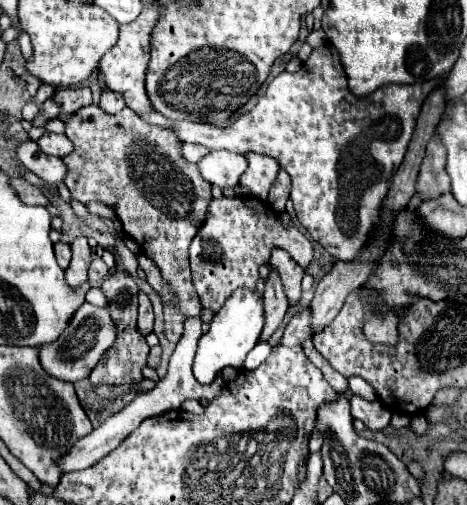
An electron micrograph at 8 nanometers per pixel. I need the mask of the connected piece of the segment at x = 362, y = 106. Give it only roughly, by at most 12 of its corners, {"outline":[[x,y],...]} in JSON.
{"outline":[[324,44],[182,142],[276,158],[300,224],[354,262],[428,92],[346,86]]}

